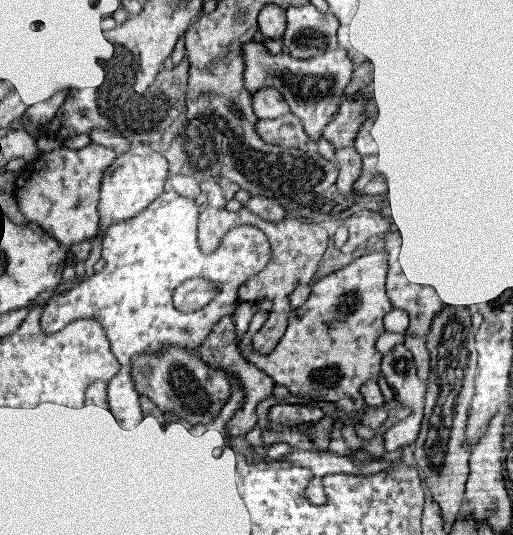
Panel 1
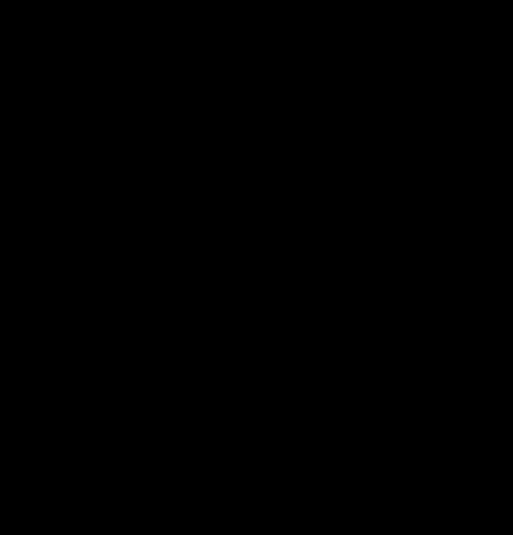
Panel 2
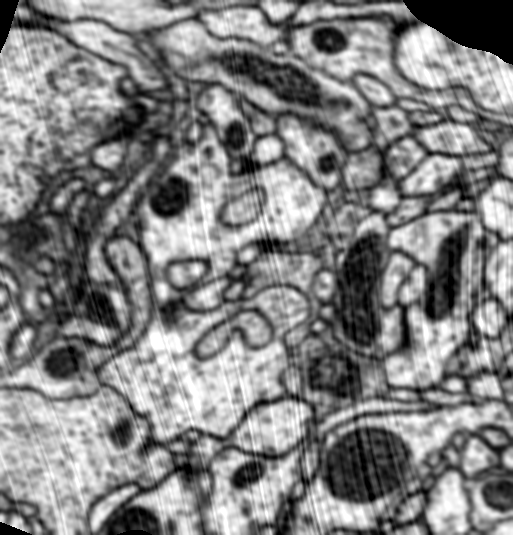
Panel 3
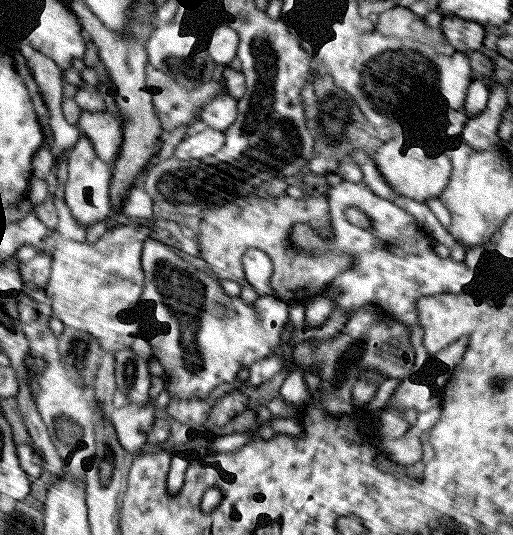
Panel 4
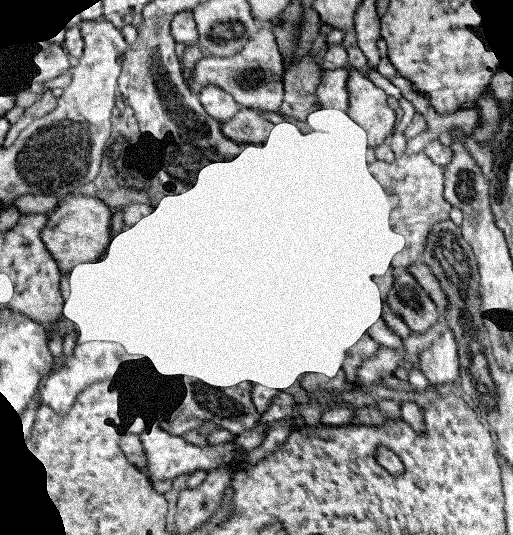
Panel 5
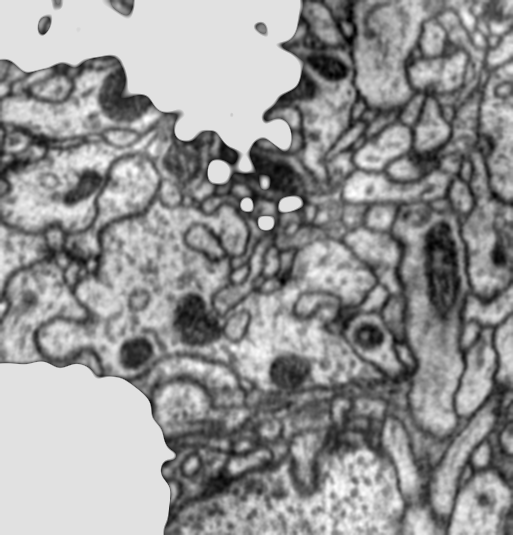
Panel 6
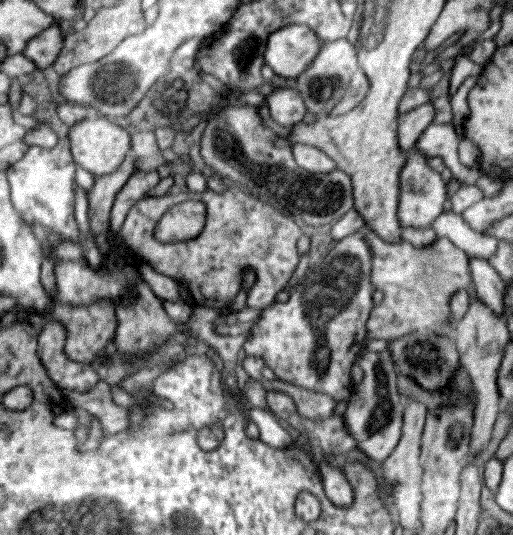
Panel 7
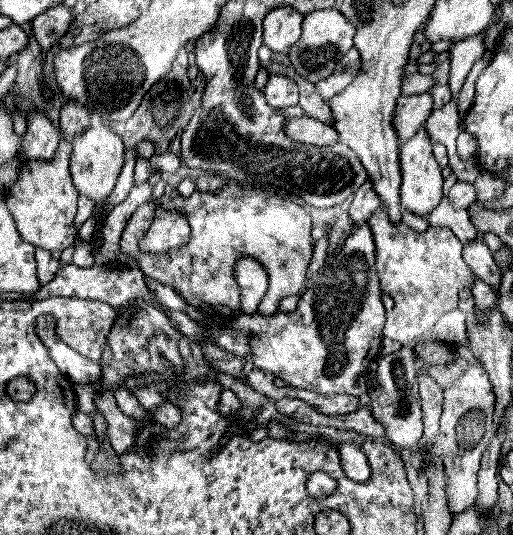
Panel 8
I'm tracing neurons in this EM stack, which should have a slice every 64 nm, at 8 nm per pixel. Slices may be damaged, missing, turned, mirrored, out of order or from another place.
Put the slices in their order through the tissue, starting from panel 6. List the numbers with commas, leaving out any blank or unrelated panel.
6, 3, 1, 5, 4, 8, 7

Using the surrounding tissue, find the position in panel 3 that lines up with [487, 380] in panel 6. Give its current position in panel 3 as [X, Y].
[244, 13]

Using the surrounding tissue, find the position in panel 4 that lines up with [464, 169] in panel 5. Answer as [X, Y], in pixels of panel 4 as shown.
[26, 288]

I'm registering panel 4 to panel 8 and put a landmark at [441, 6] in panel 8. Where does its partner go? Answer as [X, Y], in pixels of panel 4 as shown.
[70, 16]

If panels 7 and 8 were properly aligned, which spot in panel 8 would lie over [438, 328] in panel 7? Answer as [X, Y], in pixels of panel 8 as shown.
[447, 323]

